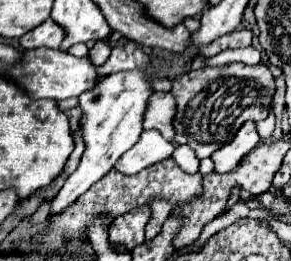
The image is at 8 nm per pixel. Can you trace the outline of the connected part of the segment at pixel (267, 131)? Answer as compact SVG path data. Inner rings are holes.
M273 111L269 113L269 117L265 121L259 121L255 125L257 125L257 133L259 133L261 141L265 141L269 135L273 135L273 129L275 129L275 115L273 115Z

